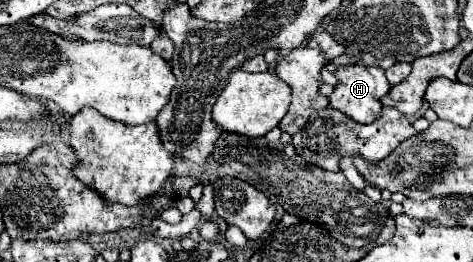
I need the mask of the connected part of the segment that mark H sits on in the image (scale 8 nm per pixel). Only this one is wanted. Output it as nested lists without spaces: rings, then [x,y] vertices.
[[[347,64],[335,74],[339,84],[329,96],[329,106],[345,112],[361,124],[371,124],[381,112],[381,96],[391,88],[385,70],[379,66]]]

